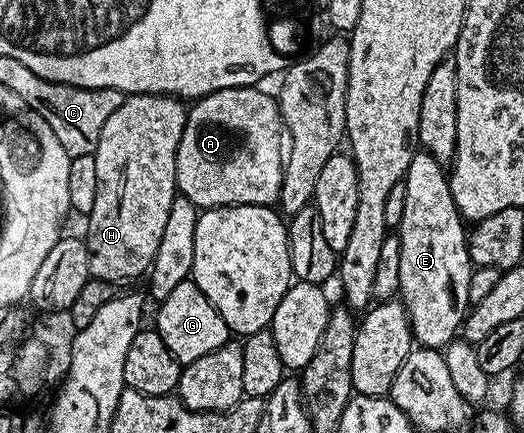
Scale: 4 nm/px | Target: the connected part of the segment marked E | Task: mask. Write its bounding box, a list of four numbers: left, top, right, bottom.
[397,149,473,349]

